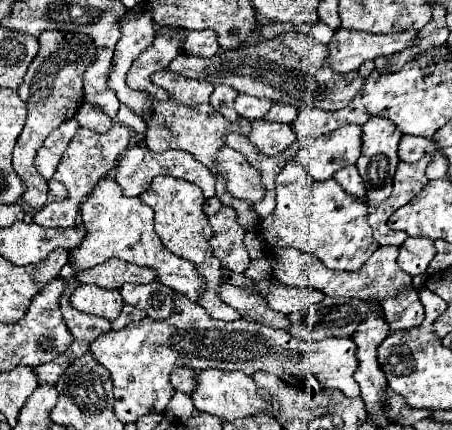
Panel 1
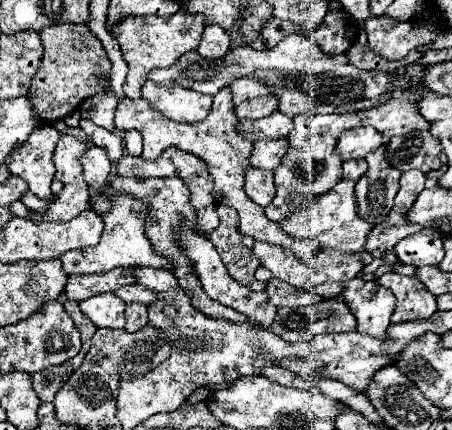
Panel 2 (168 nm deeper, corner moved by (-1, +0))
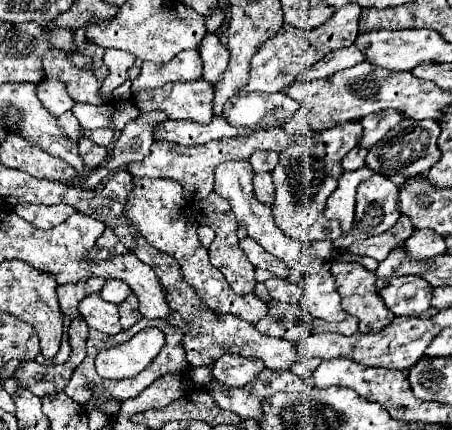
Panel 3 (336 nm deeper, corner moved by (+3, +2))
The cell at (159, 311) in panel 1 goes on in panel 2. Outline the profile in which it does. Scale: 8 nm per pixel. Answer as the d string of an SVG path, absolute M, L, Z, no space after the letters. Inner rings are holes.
M128 284L128 286L122 286L114 292L118 298L122 298L126 304L128 302L142 302L142 304L150 304L152 300L156 300L154 292L146 290L144 286L140 284Z

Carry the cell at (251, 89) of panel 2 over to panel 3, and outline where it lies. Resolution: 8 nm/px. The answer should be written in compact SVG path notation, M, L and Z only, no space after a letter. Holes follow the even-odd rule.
M348 4L338 8L336 14L328 18L326 24L312 30L300 30L300 28L282 24L276 36L264 42L264 46L252 56L250 78L240 92L266 92L266 94L280 92L284 86L288 86L292 80L296 80L308 68L312 68L318 60L322 60L328 52L352 46L358 36L358 18L360 18L360 6Z

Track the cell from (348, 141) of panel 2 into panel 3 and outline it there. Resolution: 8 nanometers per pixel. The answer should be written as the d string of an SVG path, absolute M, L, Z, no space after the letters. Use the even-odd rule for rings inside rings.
M386 110L386 112L378 112L378 114L370 114L370 122L368 118L362 120L364 132L360 136L358 146L368 146L372 148L380 138L384 138L384 134L394 128L398 122L402 120L402 116L394 110Z

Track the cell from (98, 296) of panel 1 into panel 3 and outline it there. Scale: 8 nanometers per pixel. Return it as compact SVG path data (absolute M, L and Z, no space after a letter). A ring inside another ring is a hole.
M90 294L78 306L80 316L90 328L96 328L104 334L118 334L122 330L118 318L118 306L100 298L100 294Z

